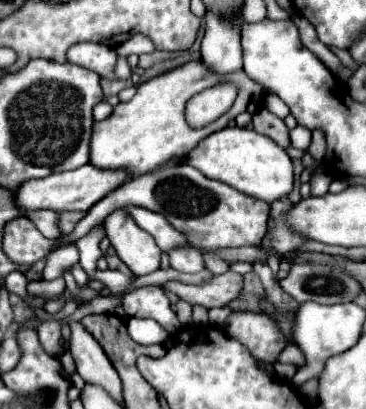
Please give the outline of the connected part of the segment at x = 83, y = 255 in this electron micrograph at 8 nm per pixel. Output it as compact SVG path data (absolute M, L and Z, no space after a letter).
M96 226L90 230L90 234L86 234L82 240L76 242L78 250L80 250L80 264L82 268L86 270L88 274L88 280L94 280L94 274L96 274L96 262L98 258L102 258L102 250L98 248L100 240L106 236L104 232L104 226Z

